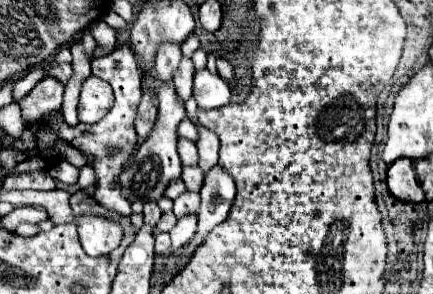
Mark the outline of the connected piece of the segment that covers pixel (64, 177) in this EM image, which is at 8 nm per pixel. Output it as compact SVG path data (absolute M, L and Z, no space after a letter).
M67 161L55 163L49 173L51 173L55 179L59 179L59 181L63 181L63 183L69 183L69 185L77 183L77 177L79 177L79 169L73 167L73 165L67 163Z

